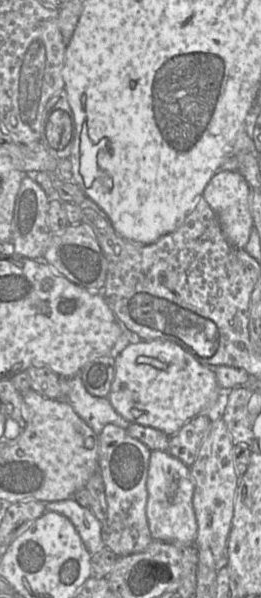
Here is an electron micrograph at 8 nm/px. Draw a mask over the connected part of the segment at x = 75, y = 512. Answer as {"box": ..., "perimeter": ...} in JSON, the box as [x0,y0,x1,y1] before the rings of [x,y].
{"box":[45,499,104,555],"perimeter":[[[73,499],[47,502],[45,507],[47,511],[57,512],[72,522],[91,555],[104,547],[102,522],[88,508],[82,507]]]}

